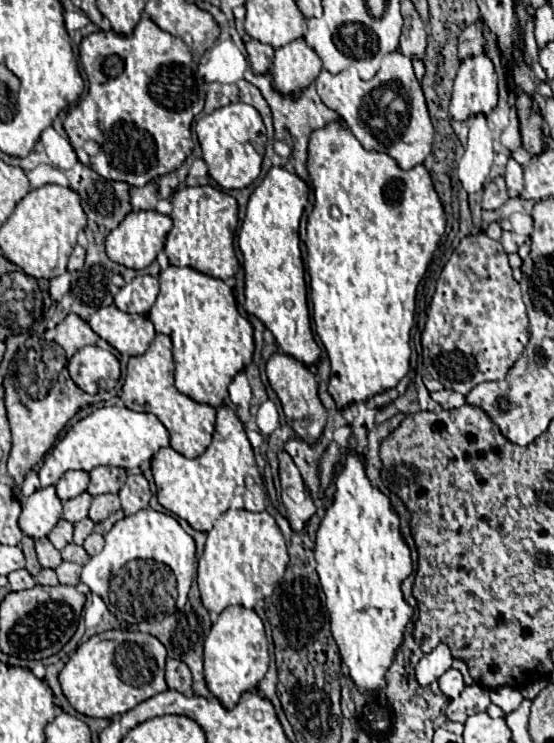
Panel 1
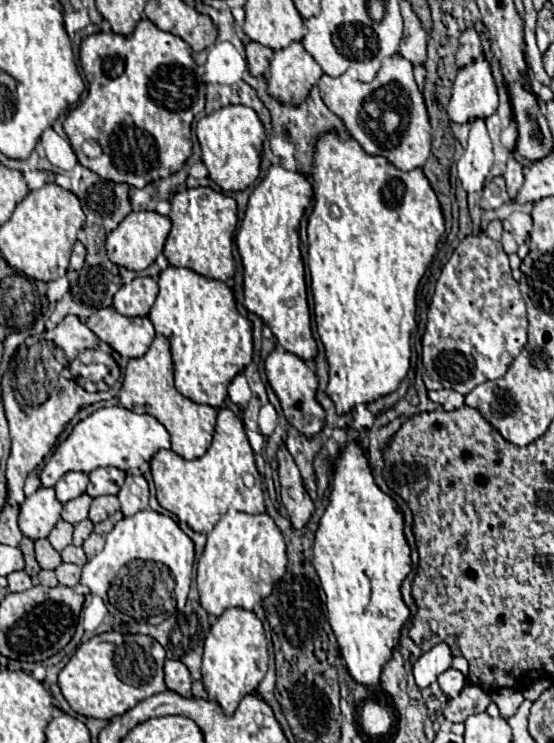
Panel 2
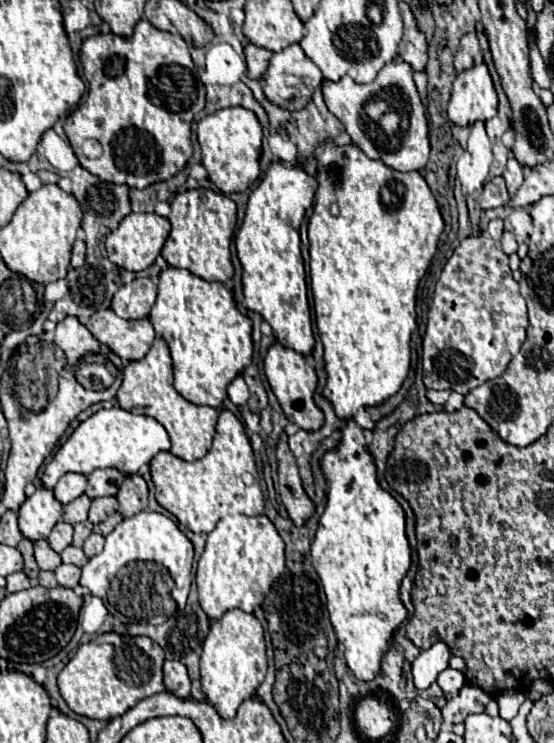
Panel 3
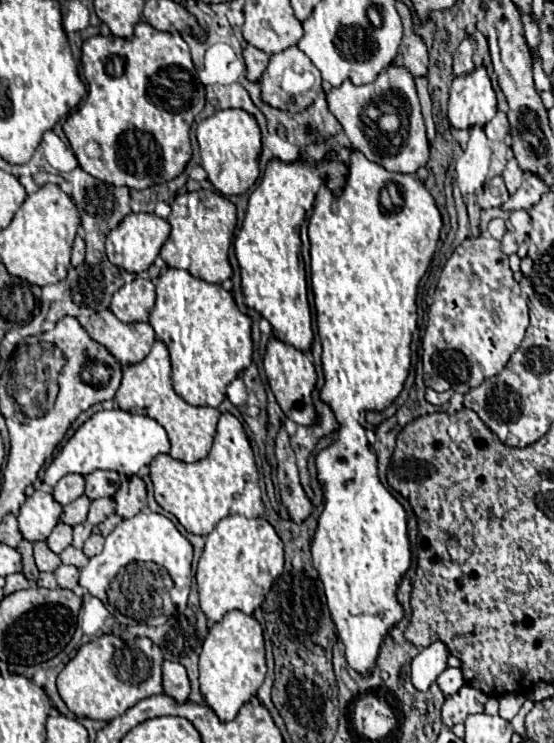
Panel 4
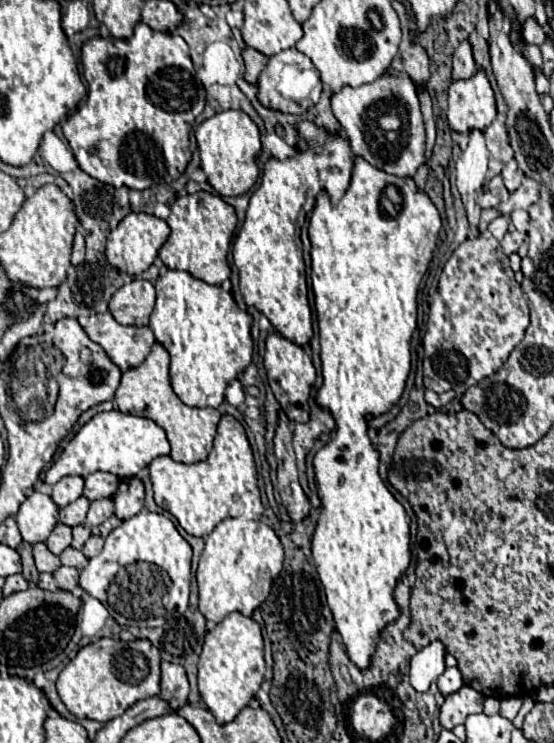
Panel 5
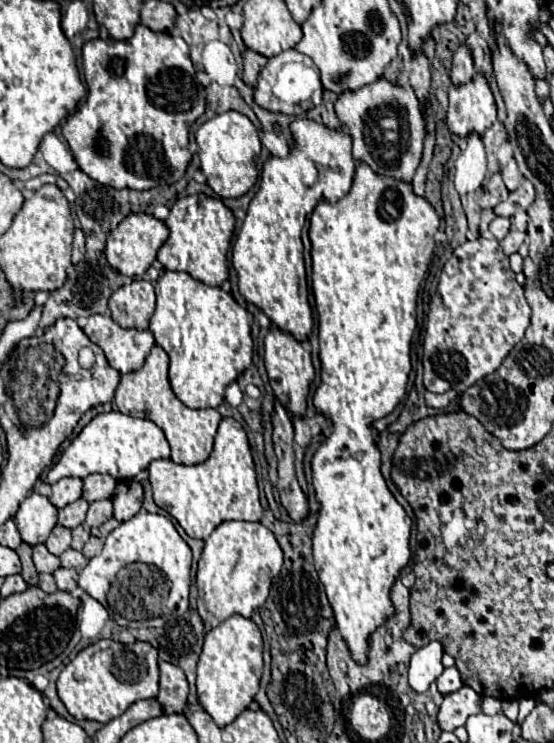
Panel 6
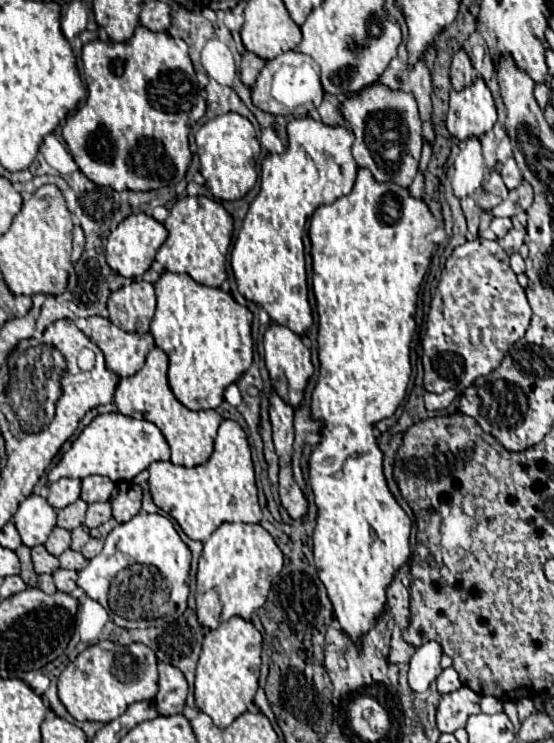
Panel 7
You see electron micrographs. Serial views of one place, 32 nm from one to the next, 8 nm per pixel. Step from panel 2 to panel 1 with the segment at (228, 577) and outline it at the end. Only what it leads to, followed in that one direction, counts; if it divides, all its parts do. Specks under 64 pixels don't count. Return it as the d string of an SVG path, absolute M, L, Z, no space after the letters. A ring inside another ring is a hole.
M228 510L208 532L206 548L198 560L198 588L208 612L220 614L228 606L254 608L254 604L274 592L288 564L286 542L268 512Z

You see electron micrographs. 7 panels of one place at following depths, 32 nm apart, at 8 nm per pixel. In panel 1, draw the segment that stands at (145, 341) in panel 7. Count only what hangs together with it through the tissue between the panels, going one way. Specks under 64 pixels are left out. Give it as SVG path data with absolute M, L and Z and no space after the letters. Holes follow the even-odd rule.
M116 306L96 310L88 318L88 326L122 356L144 354L156 336L148 316L126 314L120 312Z

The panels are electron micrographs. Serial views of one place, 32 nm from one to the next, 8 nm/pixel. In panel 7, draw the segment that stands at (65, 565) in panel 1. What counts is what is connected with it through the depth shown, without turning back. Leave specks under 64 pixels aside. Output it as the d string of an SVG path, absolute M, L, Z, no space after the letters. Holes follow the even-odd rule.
M58 568L58 570L56 570L52 576L54 576L56 588L58 588L60 592L66 592L66 594L70 594L70 592L76 588L78 574L76 574L74 570L62 570L62 568Z

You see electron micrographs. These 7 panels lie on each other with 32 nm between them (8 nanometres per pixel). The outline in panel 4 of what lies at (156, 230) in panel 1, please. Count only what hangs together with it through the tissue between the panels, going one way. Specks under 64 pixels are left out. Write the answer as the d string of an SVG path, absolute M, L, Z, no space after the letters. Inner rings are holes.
M128 214L118 228L114 228L108 238L106 238L106 256L108 260L132 274L140 274L144 270L148 270L148 266L156 260L162 244L166 242L170 234L170 224L162 218L158 218L156 214Z

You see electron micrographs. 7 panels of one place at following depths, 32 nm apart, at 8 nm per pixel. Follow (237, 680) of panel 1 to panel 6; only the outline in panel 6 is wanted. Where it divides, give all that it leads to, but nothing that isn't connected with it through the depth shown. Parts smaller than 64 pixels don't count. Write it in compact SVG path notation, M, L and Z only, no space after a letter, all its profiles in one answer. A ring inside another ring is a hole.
M234 614L204 636L202 654L198 660L196 692L198 704L212 716L212 720L218 726L228 726L230 722L236 720L238 714L242 714L242 710L246 710L252 704L254 694L260 688L260 676L262 676L262 634L252 620Z

